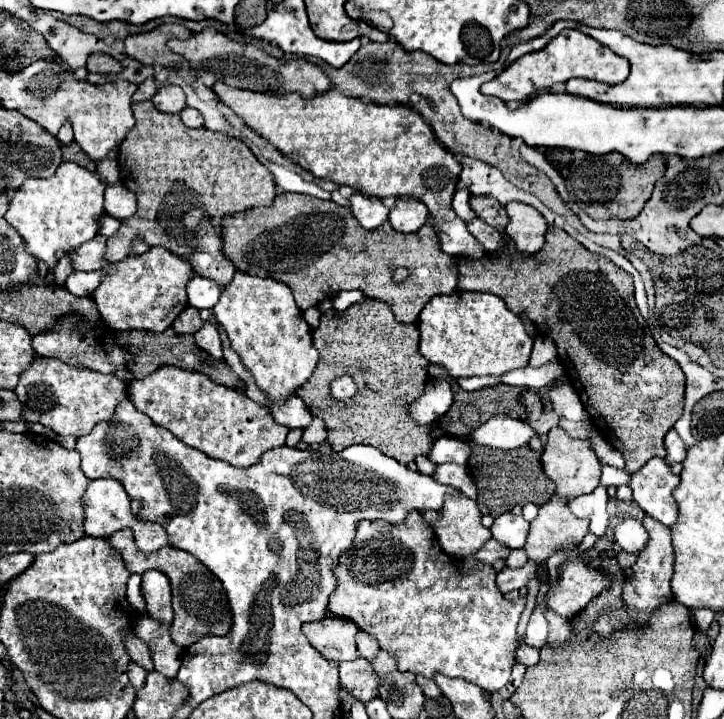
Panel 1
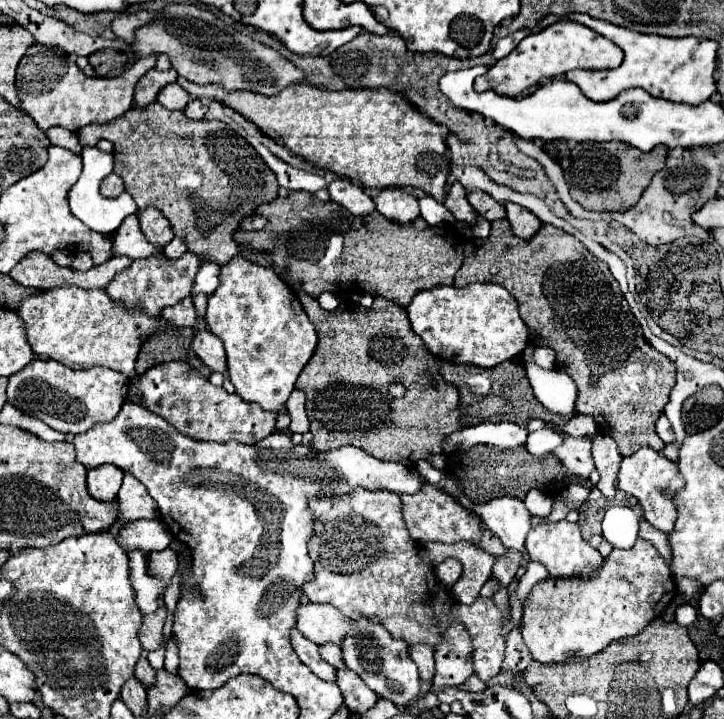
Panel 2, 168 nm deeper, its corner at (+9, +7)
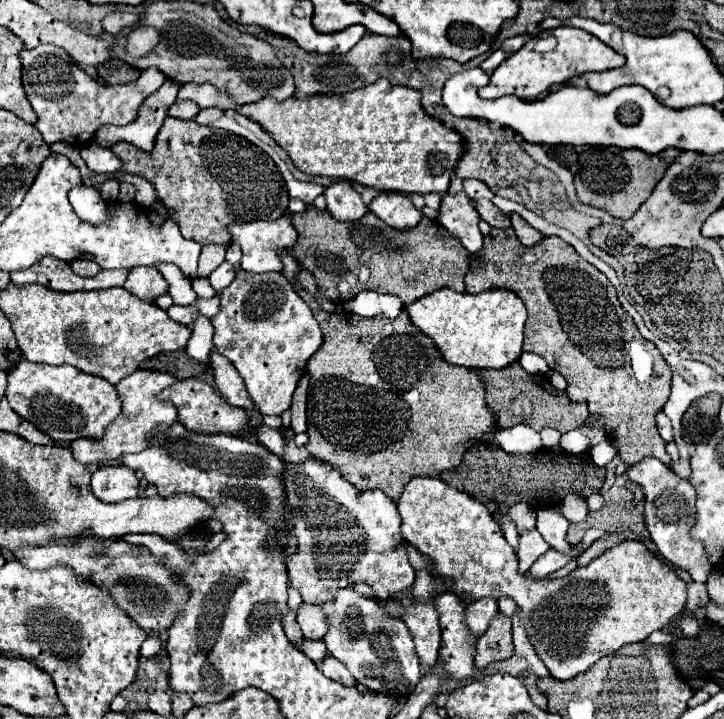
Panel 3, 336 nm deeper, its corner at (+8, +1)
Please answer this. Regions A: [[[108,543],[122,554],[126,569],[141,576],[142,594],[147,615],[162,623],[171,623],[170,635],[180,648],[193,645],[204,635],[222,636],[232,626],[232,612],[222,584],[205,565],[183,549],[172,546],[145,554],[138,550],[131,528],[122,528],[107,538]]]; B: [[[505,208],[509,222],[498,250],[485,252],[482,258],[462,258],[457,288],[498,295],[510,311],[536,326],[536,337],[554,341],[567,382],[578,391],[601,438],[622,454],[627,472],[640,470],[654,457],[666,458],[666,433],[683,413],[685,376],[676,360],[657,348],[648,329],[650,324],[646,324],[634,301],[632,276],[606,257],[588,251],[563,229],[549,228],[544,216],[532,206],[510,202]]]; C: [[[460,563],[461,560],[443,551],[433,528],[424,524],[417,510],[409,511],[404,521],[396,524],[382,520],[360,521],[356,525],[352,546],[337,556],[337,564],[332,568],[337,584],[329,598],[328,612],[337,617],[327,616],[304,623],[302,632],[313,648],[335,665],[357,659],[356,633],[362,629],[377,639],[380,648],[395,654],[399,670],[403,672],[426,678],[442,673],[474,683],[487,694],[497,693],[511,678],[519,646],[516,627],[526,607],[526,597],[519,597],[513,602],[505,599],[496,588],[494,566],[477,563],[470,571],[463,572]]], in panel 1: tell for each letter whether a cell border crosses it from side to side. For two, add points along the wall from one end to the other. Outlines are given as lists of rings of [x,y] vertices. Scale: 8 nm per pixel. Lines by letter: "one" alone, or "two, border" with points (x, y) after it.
A: two, border (141, 576), (150, 568), (159, 569), (168, 577), (172, 607), (171, 622)
B: two, border (549, 228), (544, 235), (544, 244), (533, 253), (521, 252), (506, 232)
C: two, border (337, 616), (349, 618), (359, 628)

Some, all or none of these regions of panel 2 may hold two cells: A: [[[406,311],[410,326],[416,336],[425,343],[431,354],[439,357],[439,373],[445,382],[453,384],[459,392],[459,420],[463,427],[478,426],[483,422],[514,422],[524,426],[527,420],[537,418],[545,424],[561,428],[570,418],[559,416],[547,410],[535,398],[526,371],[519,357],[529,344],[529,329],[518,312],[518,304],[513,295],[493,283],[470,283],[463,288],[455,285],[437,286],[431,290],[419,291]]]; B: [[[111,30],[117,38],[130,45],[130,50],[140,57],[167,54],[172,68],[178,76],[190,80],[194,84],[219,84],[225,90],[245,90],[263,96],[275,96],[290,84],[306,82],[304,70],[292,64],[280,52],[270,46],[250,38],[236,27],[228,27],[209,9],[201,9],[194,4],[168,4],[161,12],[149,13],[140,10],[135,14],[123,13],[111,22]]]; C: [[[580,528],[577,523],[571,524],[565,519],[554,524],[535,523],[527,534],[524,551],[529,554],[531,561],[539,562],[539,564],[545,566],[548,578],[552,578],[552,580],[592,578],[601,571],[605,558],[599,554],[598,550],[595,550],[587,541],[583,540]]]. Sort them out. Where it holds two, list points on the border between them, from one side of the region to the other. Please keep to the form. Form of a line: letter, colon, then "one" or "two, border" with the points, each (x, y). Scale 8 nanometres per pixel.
A: two, border (518, 358), (507, 359), (491, 367), (475, 366), (470, 363), (453, 363), (441, 359)
B: two, border (154, 13), (151, 21), (140, 26), (134, 32), (134, 39), (131, 44)
C: one

